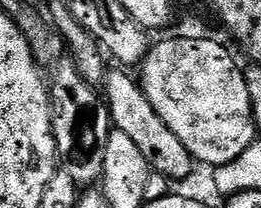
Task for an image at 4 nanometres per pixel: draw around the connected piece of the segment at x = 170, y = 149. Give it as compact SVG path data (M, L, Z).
M118 71L122 73L107 72L104 82L104 100L110 107L110 120L113 128L124 131L124 135L132 138L132 143L140 147L144 154L144 159L148 159L151 170L160 175L169 178L171 182L176 183L181 177L186 177L196 168L196 162L193 155L180 143L180 138L156 115L152 103L144 95L141 86L137 80L129 77L129 72Z

